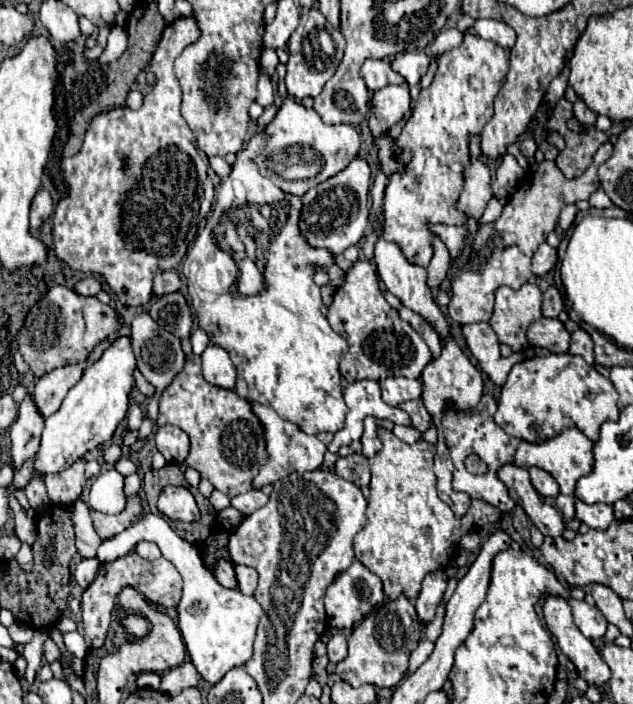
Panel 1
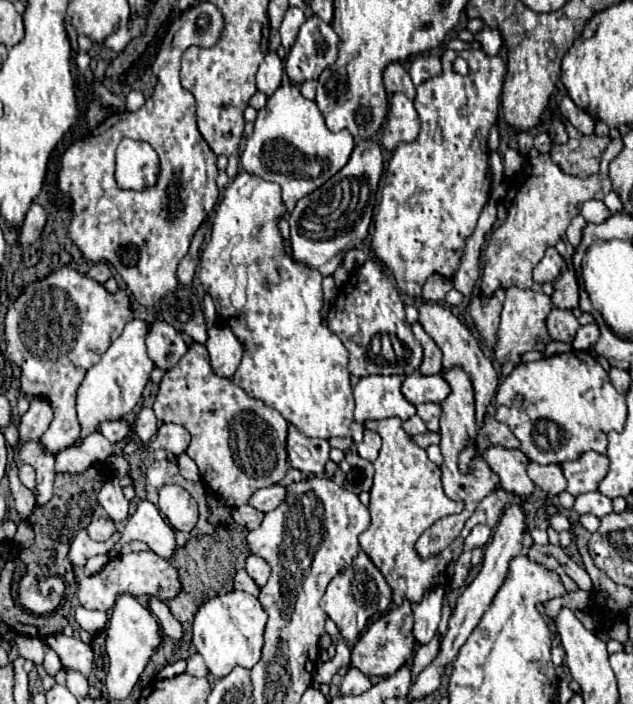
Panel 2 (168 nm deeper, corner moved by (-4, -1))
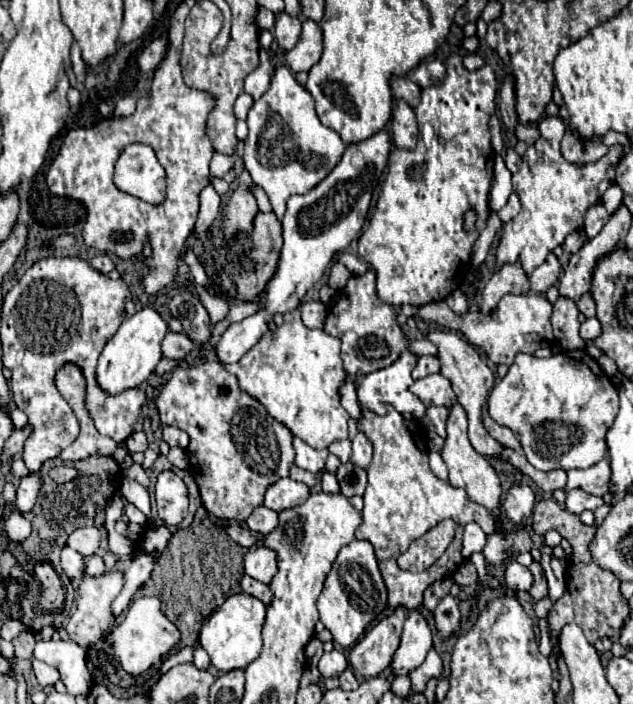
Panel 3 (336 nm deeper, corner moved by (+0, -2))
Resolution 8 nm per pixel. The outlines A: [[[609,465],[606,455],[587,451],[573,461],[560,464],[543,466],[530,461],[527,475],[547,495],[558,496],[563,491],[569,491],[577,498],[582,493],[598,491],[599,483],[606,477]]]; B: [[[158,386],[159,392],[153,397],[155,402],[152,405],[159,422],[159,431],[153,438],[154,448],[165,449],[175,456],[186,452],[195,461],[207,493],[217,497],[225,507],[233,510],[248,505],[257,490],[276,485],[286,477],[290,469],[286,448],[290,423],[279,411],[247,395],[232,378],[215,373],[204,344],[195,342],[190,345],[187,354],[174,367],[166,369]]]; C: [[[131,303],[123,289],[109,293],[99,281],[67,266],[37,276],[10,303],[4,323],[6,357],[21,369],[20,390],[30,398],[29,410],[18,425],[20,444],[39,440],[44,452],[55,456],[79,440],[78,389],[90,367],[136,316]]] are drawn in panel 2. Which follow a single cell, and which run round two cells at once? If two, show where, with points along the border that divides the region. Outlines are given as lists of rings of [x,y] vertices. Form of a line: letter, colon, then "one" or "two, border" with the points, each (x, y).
A: two, border (560, 463), (567, 482), (566, 490)
B: two, border (159, 424), (172, 422), (180, 424), (186, 430), (190, 435), (186, 452)
C: two, border (30, 398), (42, 398), (51, 407), (50, 423), (40, 436), (40, 439)

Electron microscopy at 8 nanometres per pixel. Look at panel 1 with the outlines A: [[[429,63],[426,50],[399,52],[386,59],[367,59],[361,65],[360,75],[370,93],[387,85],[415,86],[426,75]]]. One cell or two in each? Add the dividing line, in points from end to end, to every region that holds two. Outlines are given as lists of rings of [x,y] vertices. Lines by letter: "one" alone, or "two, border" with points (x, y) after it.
A: two, border (389, 58), (390, 66), (406, 82)

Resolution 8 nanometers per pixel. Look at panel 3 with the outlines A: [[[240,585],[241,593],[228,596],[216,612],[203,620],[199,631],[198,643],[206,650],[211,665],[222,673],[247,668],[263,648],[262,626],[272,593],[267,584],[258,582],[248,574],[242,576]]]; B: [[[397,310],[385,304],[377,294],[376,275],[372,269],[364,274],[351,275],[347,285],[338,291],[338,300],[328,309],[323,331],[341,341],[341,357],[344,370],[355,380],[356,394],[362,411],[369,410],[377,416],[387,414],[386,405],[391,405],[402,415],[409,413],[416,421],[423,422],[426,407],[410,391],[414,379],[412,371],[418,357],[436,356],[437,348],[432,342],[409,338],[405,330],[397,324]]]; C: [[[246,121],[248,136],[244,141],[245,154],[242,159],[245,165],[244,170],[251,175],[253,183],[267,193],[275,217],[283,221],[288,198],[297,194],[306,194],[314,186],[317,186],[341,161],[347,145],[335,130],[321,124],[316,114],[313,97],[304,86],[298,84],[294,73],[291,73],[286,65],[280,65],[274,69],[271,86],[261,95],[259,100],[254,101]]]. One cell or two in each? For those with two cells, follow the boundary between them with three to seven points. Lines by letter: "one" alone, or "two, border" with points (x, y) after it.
A: two, border (241, 591), (257, 597), (266, 604)
B: two, border (417, 357), (410, 350), (405, 350), (393, 363), (381, 369), (365, 373), (355, 380)
C: one

